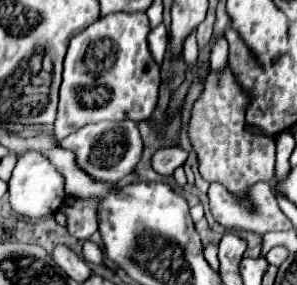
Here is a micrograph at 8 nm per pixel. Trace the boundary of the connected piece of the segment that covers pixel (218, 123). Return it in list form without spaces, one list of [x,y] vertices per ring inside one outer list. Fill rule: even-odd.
[[[230,65],[222,71],[208,71],[204,89],[190,109],[188,139],[198,157],[198,171],[208,183],[222,183],[234,197],[242,201],[248,211],[254,211],[248,189],[258,181],[272,181],[276,142],[273,137],[248,135],[244,129],[246,107],[250,105],[250,93],[238,83]]]

